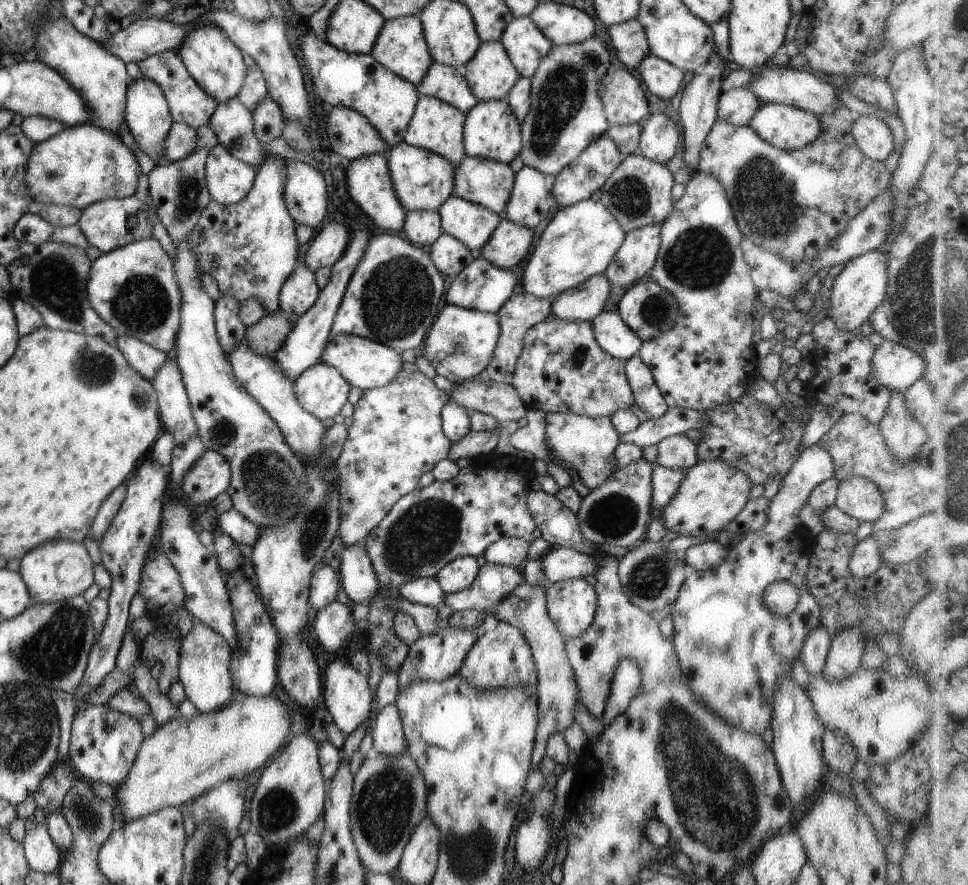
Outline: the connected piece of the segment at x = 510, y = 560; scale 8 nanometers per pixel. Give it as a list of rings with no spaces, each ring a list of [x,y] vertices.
[[[501,537],[490,544],[482,554],[487,563],[520,569],[527,560],[527,547],[531,542],[515,537]]]

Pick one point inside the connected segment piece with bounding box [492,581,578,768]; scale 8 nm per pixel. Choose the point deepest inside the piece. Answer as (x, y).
(524, 607)

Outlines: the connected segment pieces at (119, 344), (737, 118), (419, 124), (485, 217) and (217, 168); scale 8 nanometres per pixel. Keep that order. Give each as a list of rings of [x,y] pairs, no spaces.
[[[118,334],[115,346],[125,357],[127,364],[131,368],[134,368],[134,371],[137,371],[139,376],[148,381],[154,377],[157,368],[167,358],[171,358],[170,355],[165,354],[163,351],[158,351],[148,344],[138,341],[134,336],[130,337]]]
[[[746,87],[729,89],[719,95],[716,118],[733,126],[745,126],[761,102]]]
[[[420,96],[408,122],[403,142],[442,156],[456,166],[465,157],[462,137],[464,120],[464,114],[454,106],[433,97]]]
[[[453,194],[439,206],[437,212],[441,232],[456,238],[469,250],[480,250],[502,219],[496,212]]]
[[[217,143],[206,156],[204,173],[211,200],[217,204],[230,205],[248,193],[256,172]]]

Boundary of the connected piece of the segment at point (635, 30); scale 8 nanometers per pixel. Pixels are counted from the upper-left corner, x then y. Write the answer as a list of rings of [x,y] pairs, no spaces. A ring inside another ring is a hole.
[[[629,19],[606,27],[616,61],[625,68],[636,67],[648,54],[645,31],[639,21]]]

